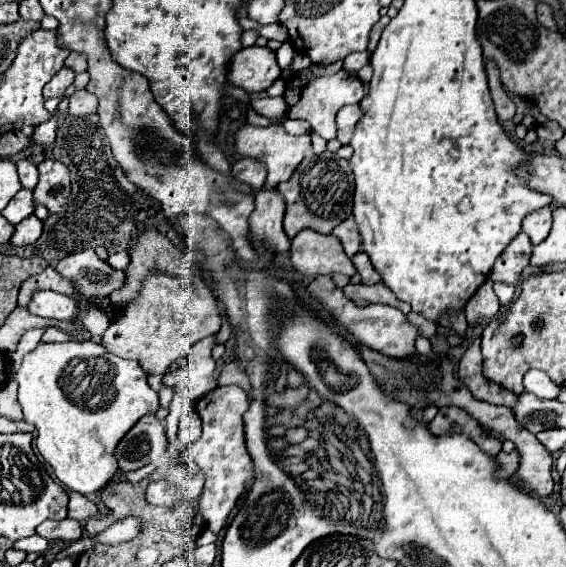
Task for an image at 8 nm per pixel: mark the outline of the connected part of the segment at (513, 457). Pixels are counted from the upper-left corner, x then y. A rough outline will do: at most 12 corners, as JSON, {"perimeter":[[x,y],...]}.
{"perimeter":[[501,452],[501,476],[513,478],[519,468],[519,452]]}

